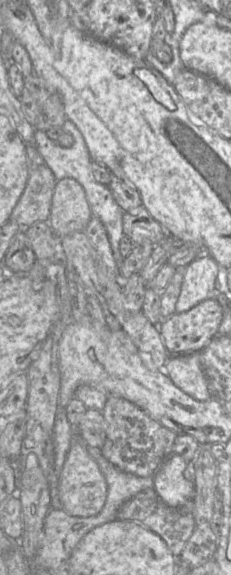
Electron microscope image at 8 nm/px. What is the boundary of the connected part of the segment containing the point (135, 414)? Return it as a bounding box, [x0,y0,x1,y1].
[100,395,177,477]

